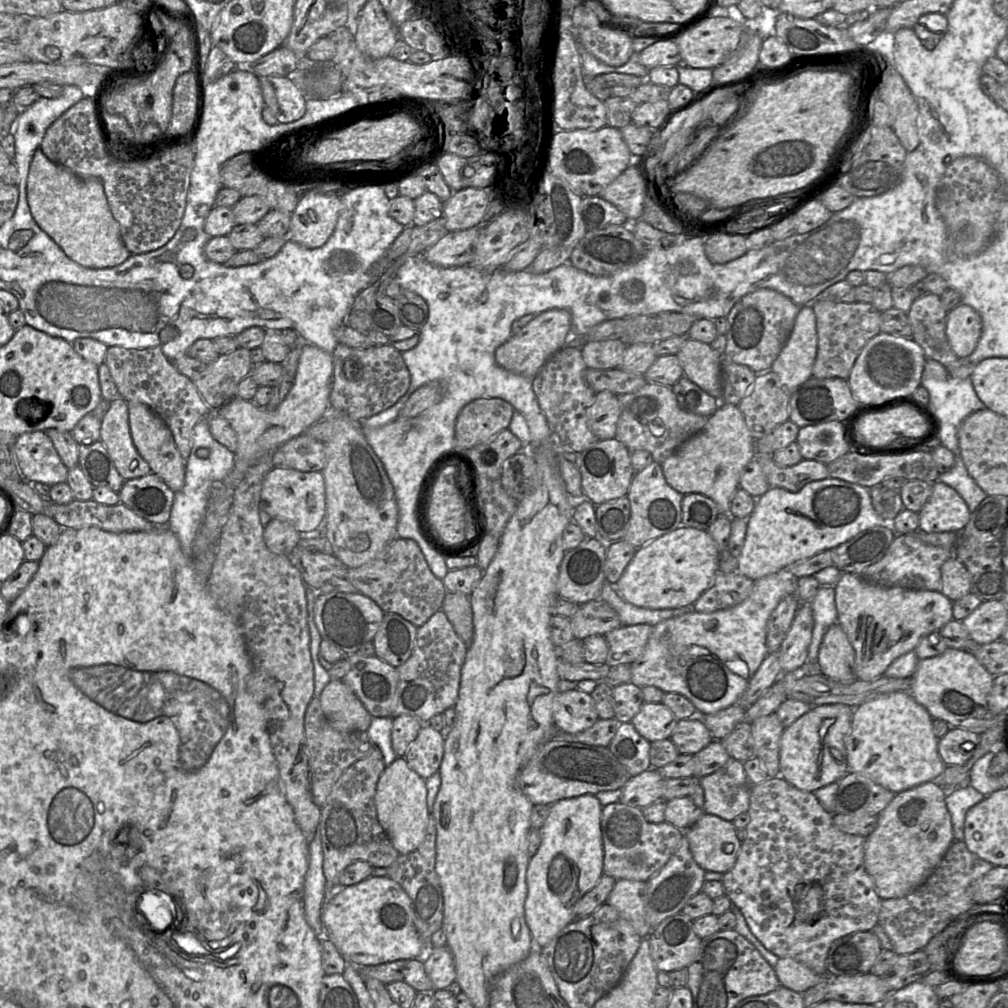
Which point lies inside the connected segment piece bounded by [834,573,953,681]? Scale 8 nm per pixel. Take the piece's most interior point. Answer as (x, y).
(882, 623)

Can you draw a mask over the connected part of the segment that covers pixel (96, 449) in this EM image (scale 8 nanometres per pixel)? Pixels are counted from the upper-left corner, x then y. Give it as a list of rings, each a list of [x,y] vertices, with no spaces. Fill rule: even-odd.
[[[100,440],[78,445],[78,466],[93,487],[105,486],[118,493],[125,482]]]

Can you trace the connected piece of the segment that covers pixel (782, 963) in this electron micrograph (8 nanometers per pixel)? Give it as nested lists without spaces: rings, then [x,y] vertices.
[[[779,958],[774,971],[783,987],[799,993],[814,987],[823,977],[793,958]]]

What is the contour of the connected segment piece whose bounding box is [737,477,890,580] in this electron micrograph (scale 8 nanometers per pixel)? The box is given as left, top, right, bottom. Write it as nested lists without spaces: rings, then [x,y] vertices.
[[[828,477],[809,482],[798,492],[770,487],[756,499],[755,507],[747,518],[745,541],[738,558],[737,571],[752,580],[784,573],[785,568],[796,561],[830,550],[873,526],[889,524],[873,508],[870,488],[858,484]]]

